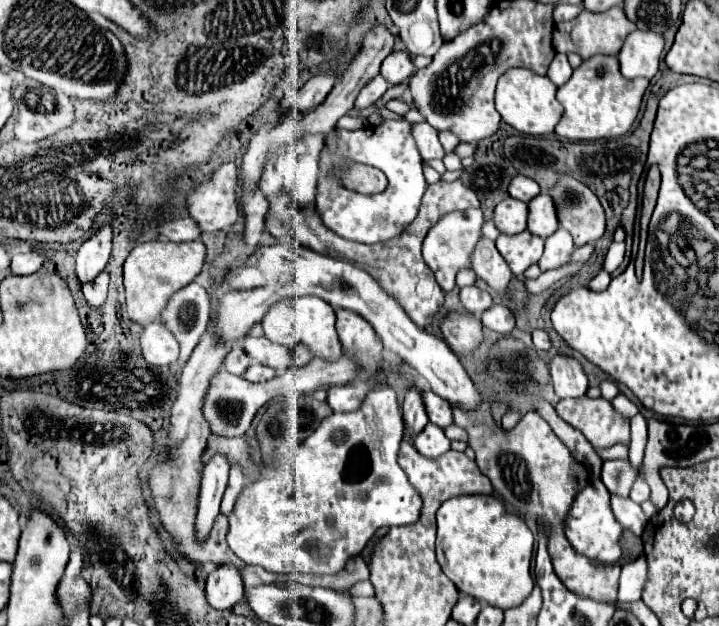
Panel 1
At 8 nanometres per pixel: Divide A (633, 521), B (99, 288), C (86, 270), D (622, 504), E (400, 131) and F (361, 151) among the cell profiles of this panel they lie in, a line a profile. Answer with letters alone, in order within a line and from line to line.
A D
B
C
E F

